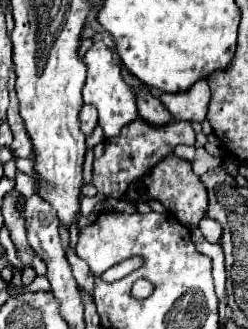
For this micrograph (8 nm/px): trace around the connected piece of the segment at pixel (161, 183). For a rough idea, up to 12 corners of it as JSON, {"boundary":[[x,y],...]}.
{"boundary":[[168,155],[136,179],[136,201],[160,201],[190,231],[206,187],[190,161]]}

